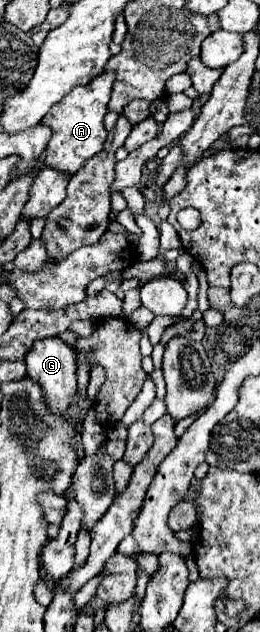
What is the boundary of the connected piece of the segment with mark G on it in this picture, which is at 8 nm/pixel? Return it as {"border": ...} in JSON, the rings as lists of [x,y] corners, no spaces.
{"border":[[[48,337],[34,343],[34,347],[28,351],[24,361],[26,361],[26,375],[32,381],[36,381],[42,389],[42,401],[46,409],[58,417],[66,415],[76,395],[76,367],[78,365],[76,365],[74,349],[66,345],[64,341],[60,341],[58,337]]]}

